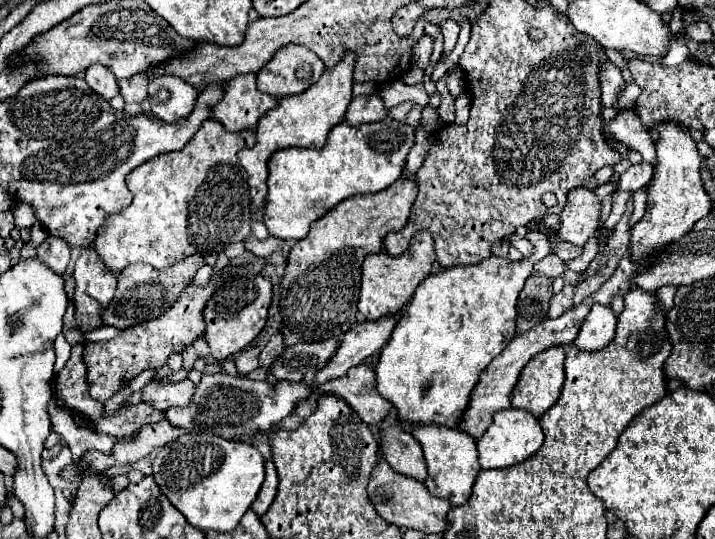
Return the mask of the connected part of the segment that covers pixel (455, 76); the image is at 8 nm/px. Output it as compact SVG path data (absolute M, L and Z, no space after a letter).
M458 67L456 71L452 71L452 73L448 73L448 77L446 77L446 87L450 89L450 95L452 97L458 97L464 89L464 71Z

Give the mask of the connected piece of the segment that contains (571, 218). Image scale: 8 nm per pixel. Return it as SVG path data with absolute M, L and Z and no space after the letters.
M576 187L568 193L568 203L560 213L562 227L556 239L570 241L578 247L584 247L586 241L600 227L600 209L602 201L590 187Z

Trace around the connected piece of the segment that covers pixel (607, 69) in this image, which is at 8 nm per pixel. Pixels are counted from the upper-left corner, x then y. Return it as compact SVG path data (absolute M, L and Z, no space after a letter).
M604 61L600 65L598 81L600 81L600 87L602 87L602 103L606 107L614 107L618 93L624 89L624 79L622 79L620 69L612 61Z

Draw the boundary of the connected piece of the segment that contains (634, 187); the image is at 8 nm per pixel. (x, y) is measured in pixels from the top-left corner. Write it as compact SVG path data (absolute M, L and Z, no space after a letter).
M638 163L638 165L632 165L626 173L620 175L620 189L622 191L638 191L642 185L646 185L652 177L652 167L648 163Z

